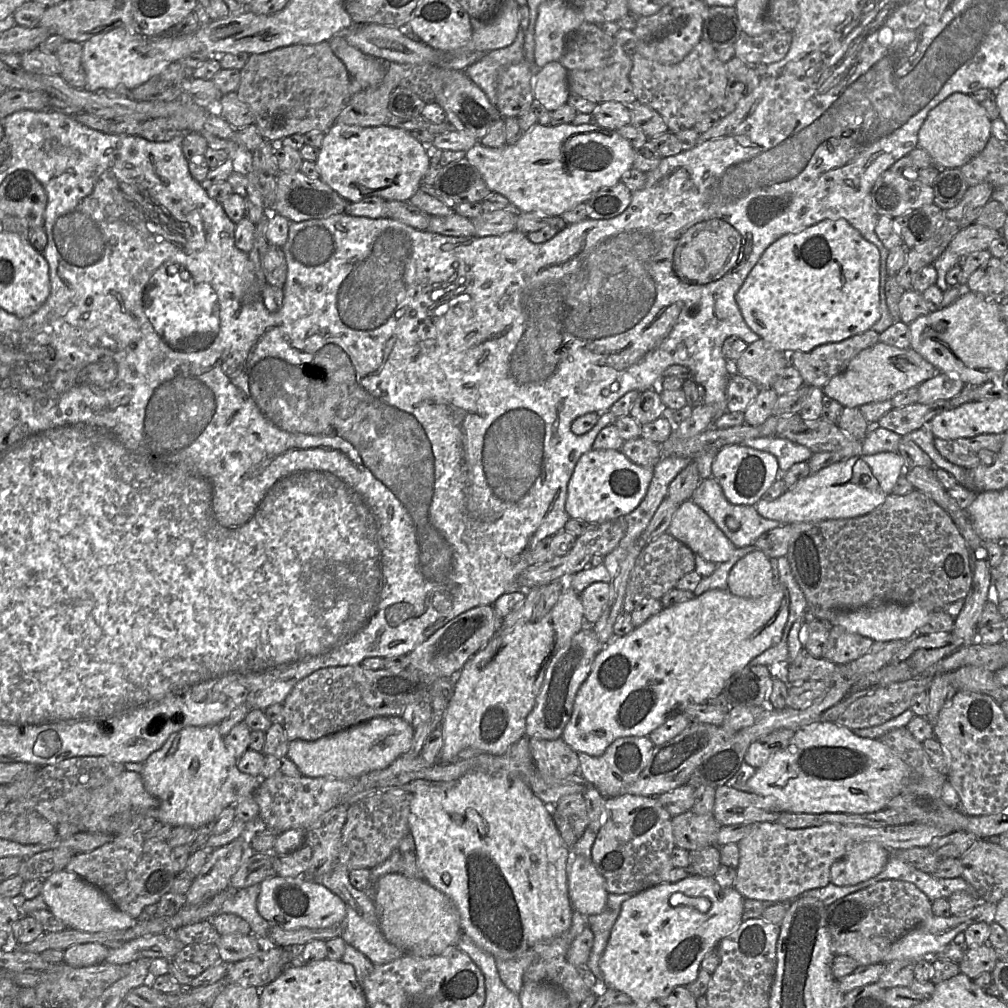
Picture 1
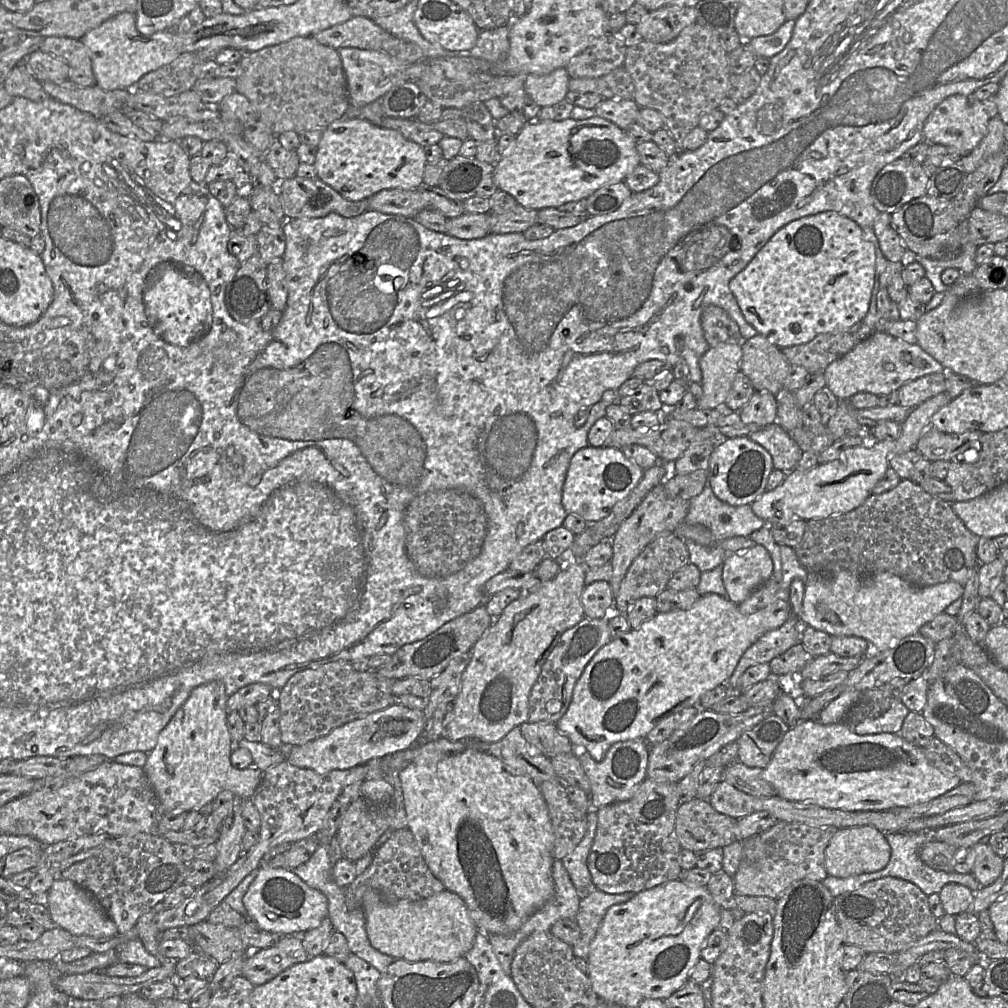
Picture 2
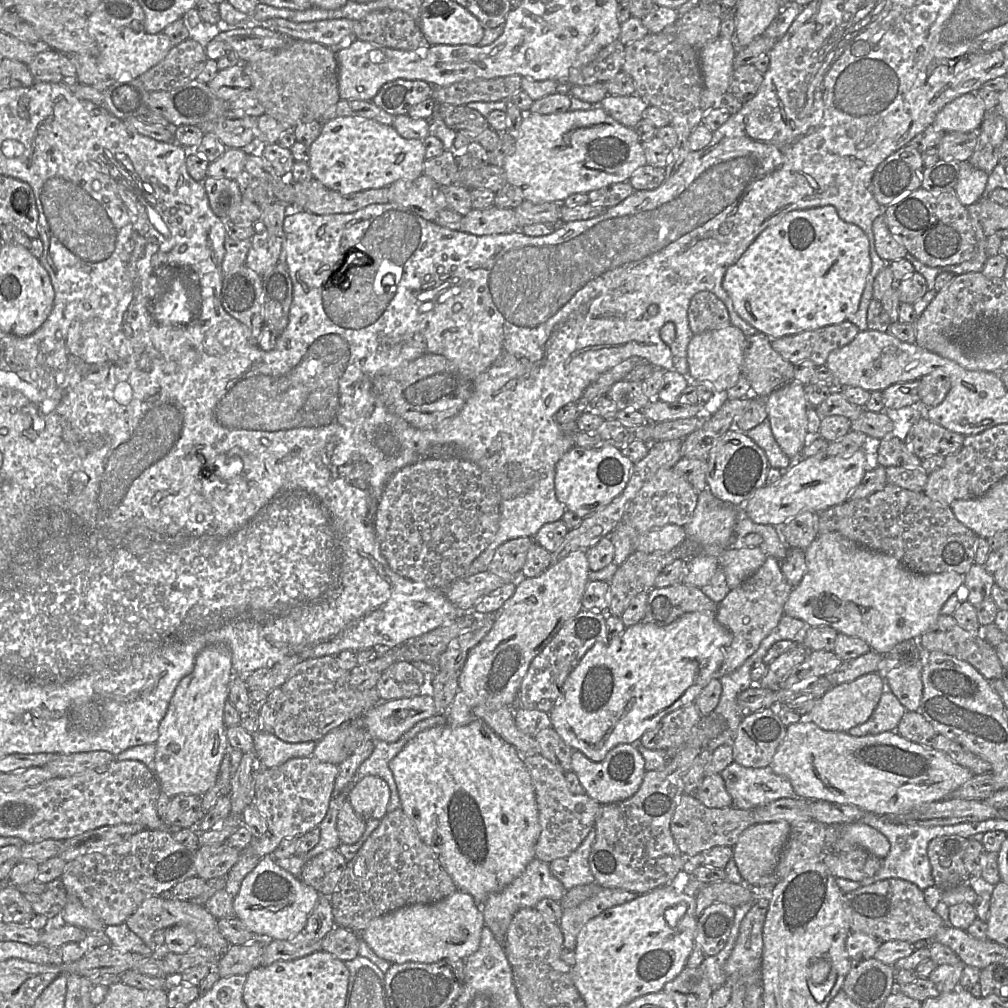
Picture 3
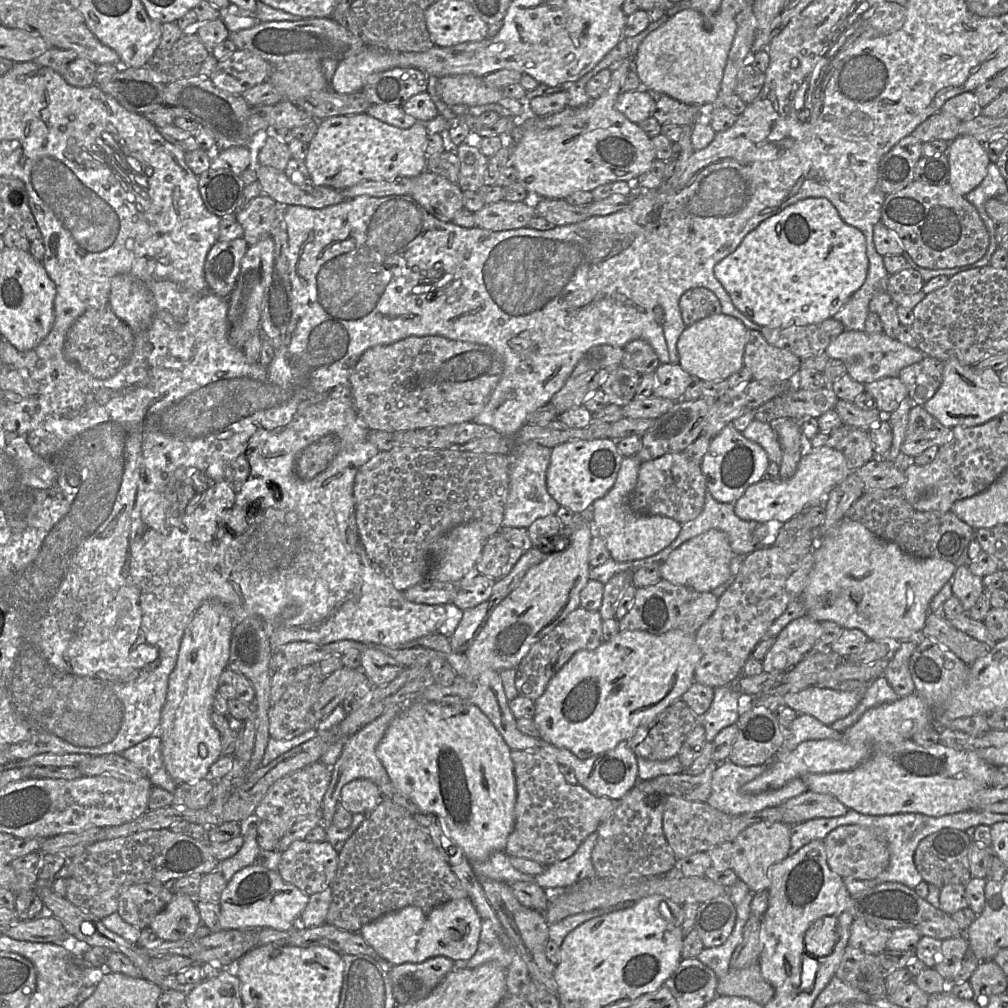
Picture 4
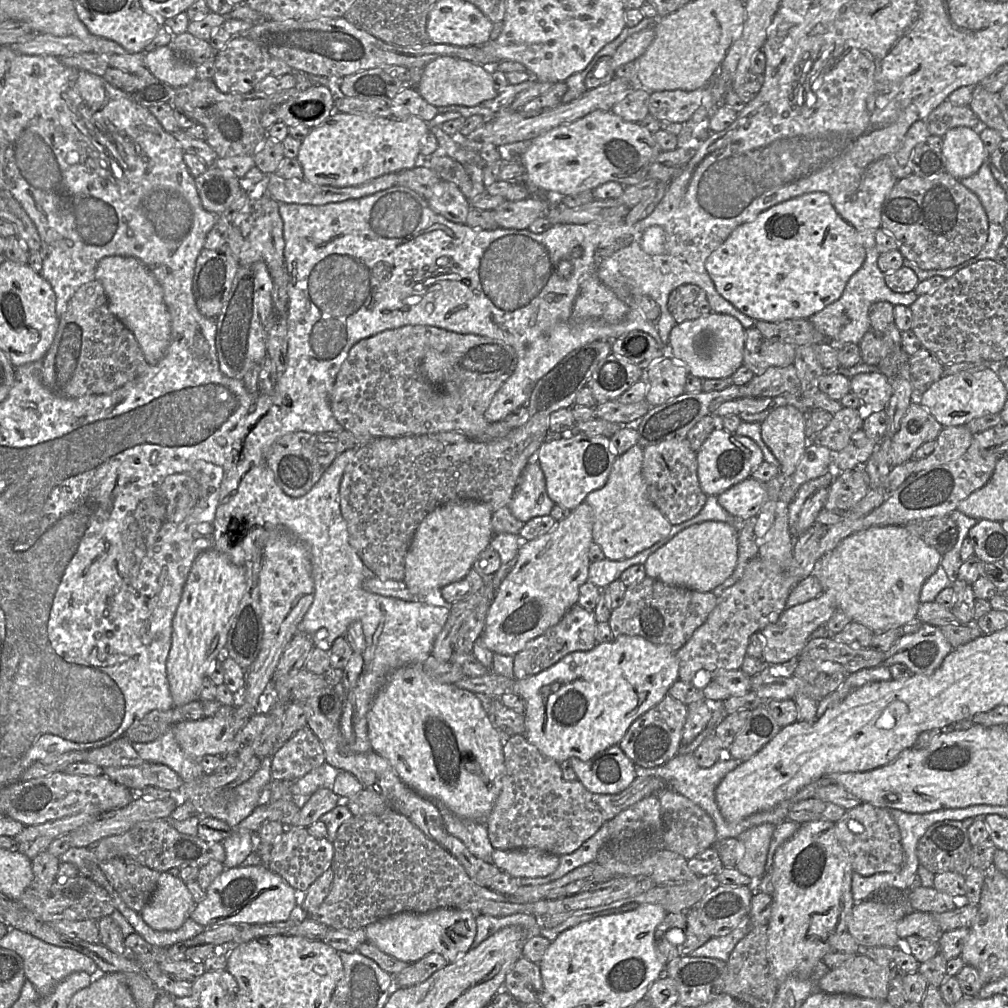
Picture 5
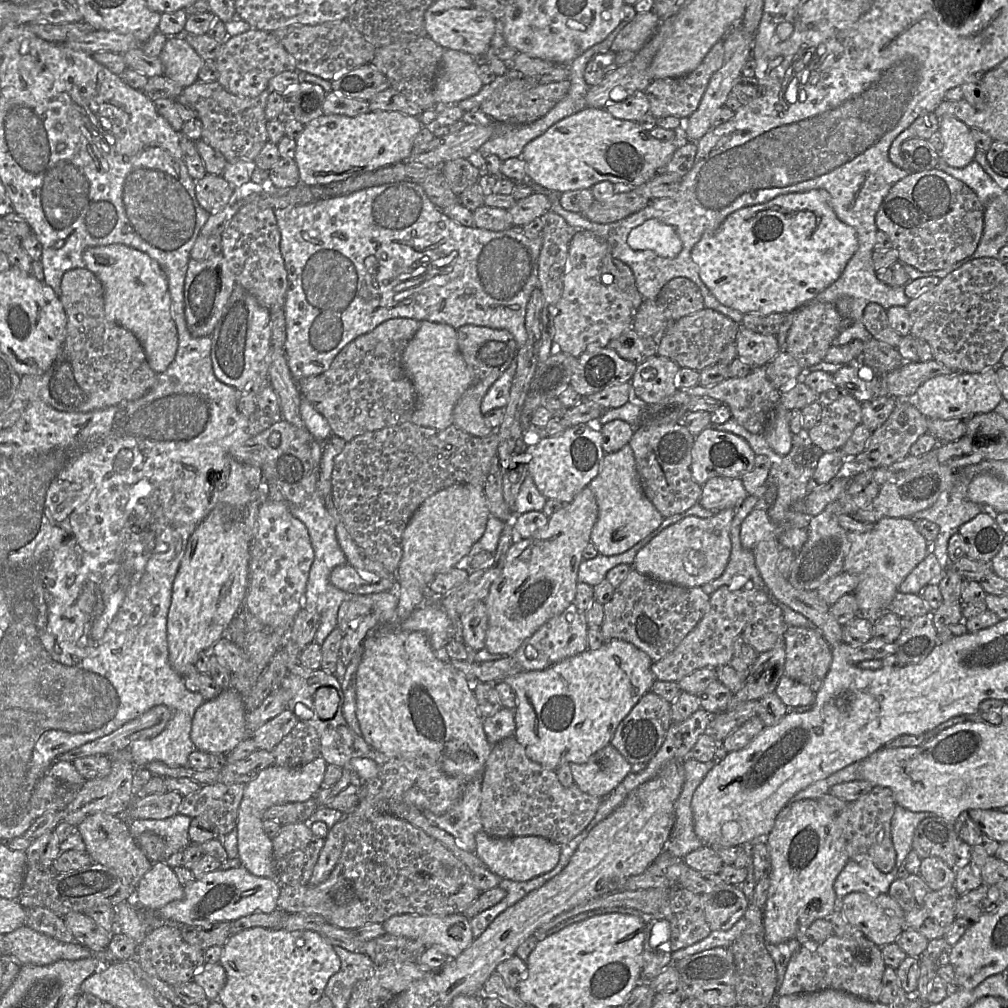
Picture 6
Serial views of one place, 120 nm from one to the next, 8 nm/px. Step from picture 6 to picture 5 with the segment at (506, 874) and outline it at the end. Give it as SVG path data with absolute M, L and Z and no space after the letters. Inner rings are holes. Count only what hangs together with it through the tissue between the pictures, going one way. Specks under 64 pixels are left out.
M536 848L492 852L493 864L515 878L545 877L559 865L559 856Z

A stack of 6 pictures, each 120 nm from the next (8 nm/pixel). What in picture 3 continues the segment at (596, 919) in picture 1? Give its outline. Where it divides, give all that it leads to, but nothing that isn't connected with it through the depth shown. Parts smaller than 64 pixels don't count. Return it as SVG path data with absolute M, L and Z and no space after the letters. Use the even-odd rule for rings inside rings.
M603 889L578 906L563 910L558 926L563 934L564 948L574 951L577 935L592 918L614 906L630 902L637 896L638 894L623 889Z

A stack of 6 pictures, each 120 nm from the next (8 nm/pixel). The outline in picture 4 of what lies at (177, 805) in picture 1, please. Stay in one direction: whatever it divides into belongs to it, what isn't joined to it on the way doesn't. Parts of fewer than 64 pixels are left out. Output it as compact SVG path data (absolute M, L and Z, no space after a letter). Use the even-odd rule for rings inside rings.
M216 599L203 602L182 637L177 661L168 677L166 702L161 712L157 733L161 737L161 752L165 769L178 785L209 777L210 766L221 756L221 734L211 721L213 702L221 673L227 668L232 632L232 612Z

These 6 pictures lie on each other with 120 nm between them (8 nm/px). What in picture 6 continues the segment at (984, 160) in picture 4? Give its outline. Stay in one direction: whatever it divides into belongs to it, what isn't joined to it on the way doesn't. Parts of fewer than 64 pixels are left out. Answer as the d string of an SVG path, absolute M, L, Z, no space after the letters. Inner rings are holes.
M952 116L942 117L938 132L942 139L941 161L963 168L974 160L977 148L966 124Z

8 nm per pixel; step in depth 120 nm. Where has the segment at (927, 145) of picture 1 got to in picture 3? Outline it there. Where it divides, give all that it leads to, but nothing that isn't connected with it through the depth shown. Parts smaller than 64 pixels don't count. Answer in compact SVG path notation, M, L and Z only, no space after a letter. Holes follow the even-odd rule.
M968 92L947 103L938 112L932 125L945 133L967 133L979 129L986 114L977 94Z

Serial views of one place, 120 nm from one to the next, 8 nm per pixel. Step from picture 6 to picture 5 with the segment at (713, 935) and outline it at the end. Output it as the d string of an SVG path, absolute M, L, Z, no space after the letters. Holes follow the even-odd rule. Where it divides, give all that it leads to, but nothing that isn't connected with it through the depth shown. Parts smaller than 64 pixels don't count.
M745 915L729 934L720 937L711 937L703 945L693 950L689 956L716 958L727 962L735 945L749 930L750 918L749 915Z

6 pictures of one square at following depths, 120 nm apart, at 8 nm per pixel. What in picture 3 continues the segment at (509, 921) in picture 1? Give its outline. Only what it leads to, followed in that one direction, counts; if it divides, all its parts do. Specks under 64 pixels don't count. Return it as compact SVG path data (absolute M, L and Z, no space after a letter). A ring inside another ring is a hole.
M476 719L463 727L452 727L447 724L420 732L390 761L389 767L398 788L403 811L413 821L421 839L437 853L442 867L452 878L458 890L470 894L477 904L482 905L488 895L509 885L535 859L539 822L535 791L530 774L523 762L523 757L515 747L502 739L481 720Z

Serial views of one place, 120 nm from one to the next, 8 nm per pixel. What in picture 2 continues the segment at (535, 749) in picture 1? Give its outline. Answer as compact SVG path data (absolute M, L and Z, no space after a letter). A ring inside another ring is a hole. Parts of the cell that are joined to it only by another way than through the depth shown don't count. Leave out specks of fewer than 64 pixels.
M525 722L520 725L524 738L549 758L572 752L572 743L557 725L550 722Z

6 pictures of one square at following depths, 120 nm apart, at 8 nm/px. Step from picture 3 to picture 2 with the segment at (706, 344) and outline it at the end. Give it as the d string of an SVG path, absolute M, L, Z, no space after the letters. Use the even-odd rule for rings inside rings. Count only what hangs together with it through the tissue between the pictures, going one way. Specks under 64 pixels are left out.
M722 344L710 347L700 358L699 365L702 372L701 386L703 395L698 402L697 408L717 409L725 404L732 383L740 372L742 352L742 344Z

